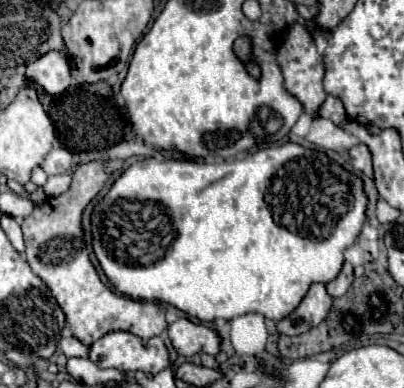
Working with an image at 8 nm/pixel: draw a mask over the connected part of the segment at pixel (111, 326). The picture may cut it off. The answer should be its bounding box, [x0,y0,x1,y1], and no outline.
[21,159,167,345]

